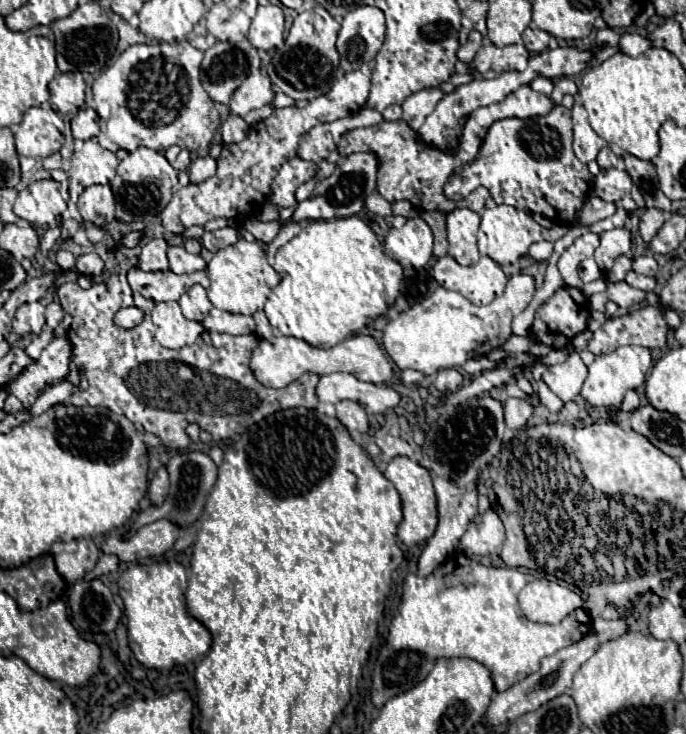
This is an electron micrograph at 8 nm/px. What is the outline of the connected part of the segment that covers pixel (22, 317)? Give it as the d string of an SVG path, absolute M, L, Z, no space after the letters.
M25 303L17 309L13 319L13 331L17 335L41 333L45 327L45 307L41 303Z

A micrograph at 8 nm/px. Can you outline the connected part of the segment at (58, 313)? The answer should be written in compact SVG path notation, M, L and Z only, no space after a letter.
M49 303L47 305L47 327L55 329L63 321L63 309L59 303Z

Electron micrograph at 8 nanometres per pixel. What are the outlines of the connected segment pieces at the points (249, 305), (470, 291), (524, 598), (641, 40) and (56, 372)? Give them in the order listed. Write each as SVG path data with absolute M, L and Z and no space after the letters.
M239 239L235 245L217 251L207 265L207 273L211 279L211 287L207 289L211 303L217 309L229 313L241 313L241 315L253 315L255 311L263 309L271 289L279 285L279 279L283 279L283 275L279 275L267 263L267 255L263 247L257 241L249 243L245 239Z
M445 255L437 259L433 277L445 289L461 293L475 305L487 305L495 297L503 295L507 283L503 269L489 257L481 257L481 261L473 267L463 267L453 257Z
M537 579L521 589L519 607L535 623L559 623L573 609L583 607L583 599L571 589Z
M623 33L619 41L619 51L629 57L637 57L639 53L645 53L649 47L651 41L639 33Z
M67 335L53 339L37 361L33 361L27 369L21 371L17 379L9 383L9 391L21 399L23 407L31 407L35 399L47 389L47 386L59 384L69 375L71 363L71 343Z

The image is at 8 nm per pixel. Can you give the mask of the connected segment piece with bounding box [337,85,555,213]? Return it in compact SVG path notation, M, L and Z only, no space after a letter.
M521 85L519 89L515 89L511 95L507 95L507 99L487 105L487 107L479 107L477 111L473 111L465 123L463 135L461 135L461 143L455 151L445 153L439 151L431 145L419 143L417 133L403 121L381 121L379 125L373 127L359 127L353 131L347 131L343 135L343 139L337 143L337 151L341 157L347 157L355 151L371 151L377 155L379 159L379 173L377 173L377 191L389 201L401 201L407 199L409 201L409 193L411 193L411 201L417 203L417 207L421 207L423 211L443 211L449 213L457 207L455 201L449 201L443 195L443 185L447 183L449 175L459 169L461 165L473 161L479 153L479 147L485 139L487 129L499 121L499 119L507 119L507 117L517 117L517 119L529 119L529 117L537 117L537 115L547 115L551 109L555 107L555 103L551 101L551 97L547 95L539 95L537 91L533 91L529 85Z

